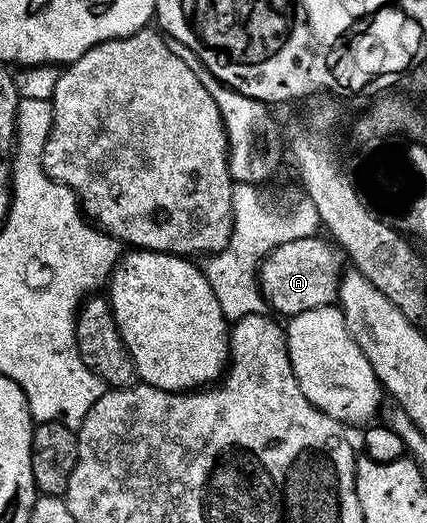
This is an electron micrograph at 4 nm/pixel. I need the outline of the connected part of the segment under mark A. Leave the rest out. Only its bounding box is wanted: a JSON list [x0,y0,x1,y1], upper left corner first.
[259,235,347,319]

